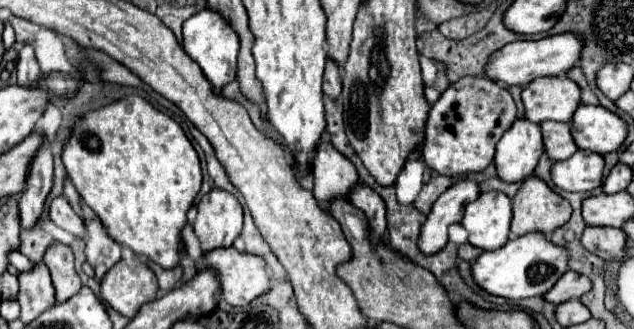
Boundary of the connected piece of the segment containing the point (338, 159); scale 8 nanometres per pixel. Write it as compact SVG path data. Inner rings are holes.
M320 141L314 155L314 197L322 209L328 209L328 199L348 197L358 181L354 163L344 157L330 141Z

